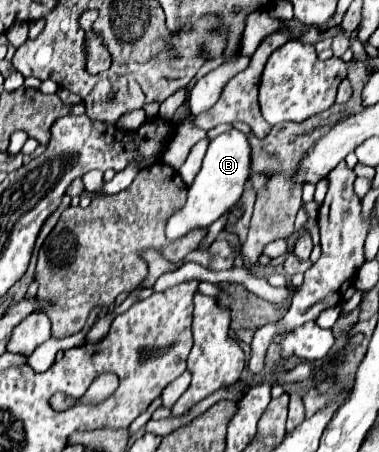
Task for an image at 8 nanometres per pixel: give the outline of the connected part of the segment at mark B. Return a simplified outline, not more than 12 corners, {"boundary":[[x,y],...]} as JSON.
{"boundary":[[233,128],[211,140],[185,206],[175,240],[211,226],[241,200],[251,148]]}

